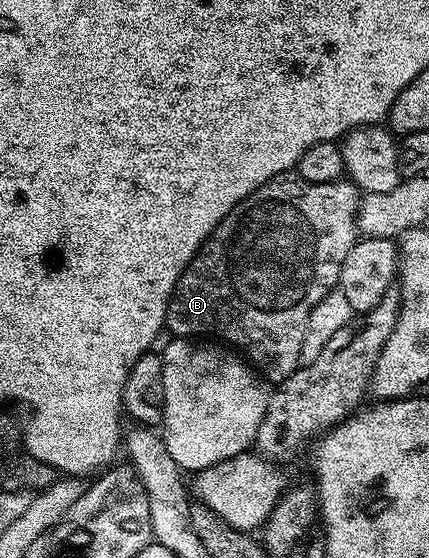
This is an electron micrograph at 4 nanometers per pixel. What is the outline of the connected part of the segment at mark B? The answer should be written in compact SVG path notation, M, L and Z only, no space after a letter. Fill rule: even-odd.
M289 172L280 174L276 178L271 178L266 184L262 184L260 190L255 190L249 198L238 203L221 220L218 228L214 228L212 235L200 245L200 251L196 253L194 260L190 260L190 264L182 272L182 276L168 301L168 311L164 317L167 333L170 332L169 335L177 338L187 339L191 339L193 336L204 336L200 334L213 334L214 337L221 338L221 340L216 339L221 343L229 342L229 344L224 344L229 347L237 346L237 348L232 348L239 351L269 383L279 384L285 382L301 365L302 336L306 336L306 320L310 320L310 312L314 312L314 304L318 304L318 300L322 300L322 296L326 296L331 290L337 289L342 264L346 261L350 248L358 241L356 215L360 213L361 201L361 191L357 190L348 180L331 182L330 184L310 184L306 180L302 180L299 174Z

